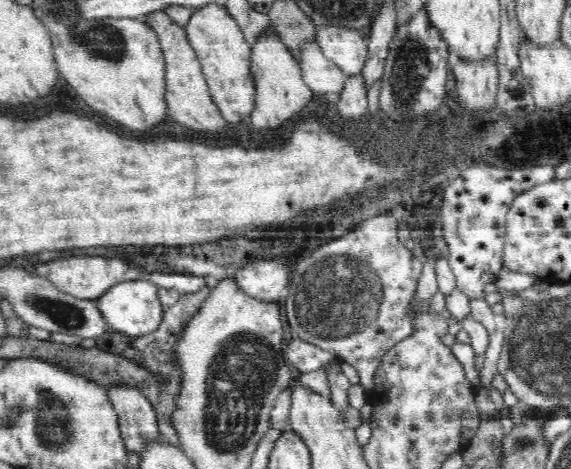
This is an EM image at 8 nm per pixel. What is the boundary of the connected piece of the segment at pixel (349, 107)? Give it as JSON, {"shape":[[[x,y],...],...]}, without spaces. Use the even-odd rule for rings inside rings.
{"shape":[[[356,73],[356,75],[347,76],[344,87],[340,91],[340,101],[338,101],[338,112],[344,119],[358,117],[367,112],[369,85],[367,85],[366,77],[363,73]],[[344,113],[344,115],[342,115]],[[348,115],[348,117],[346,117]]]}

